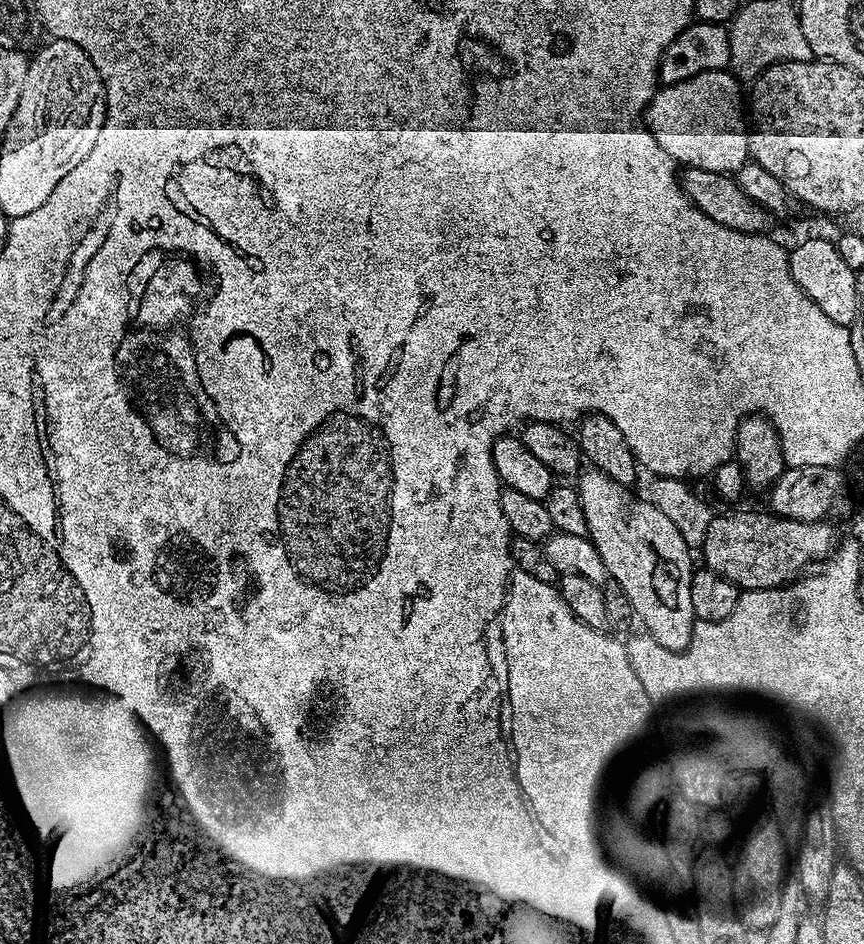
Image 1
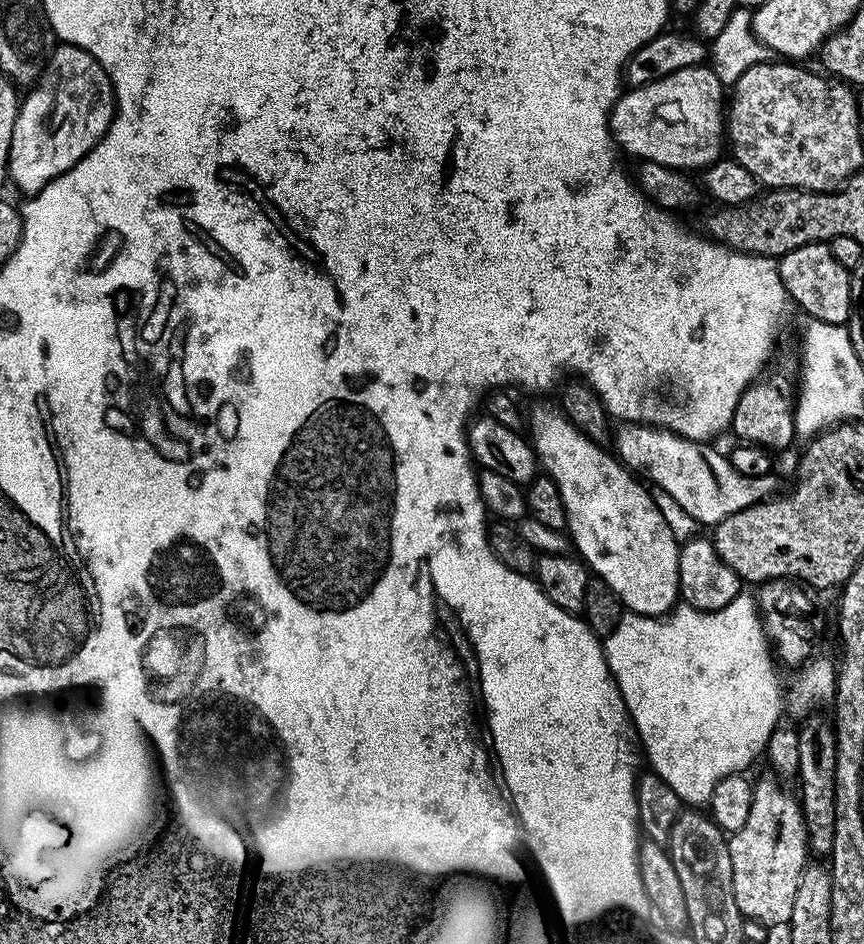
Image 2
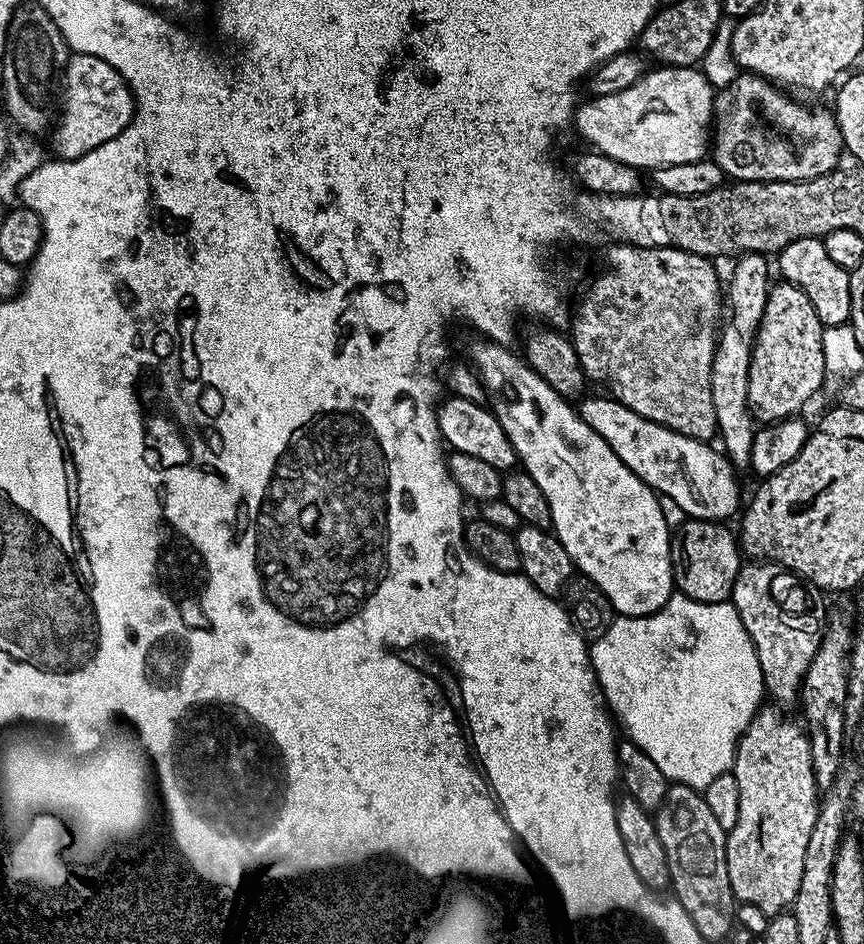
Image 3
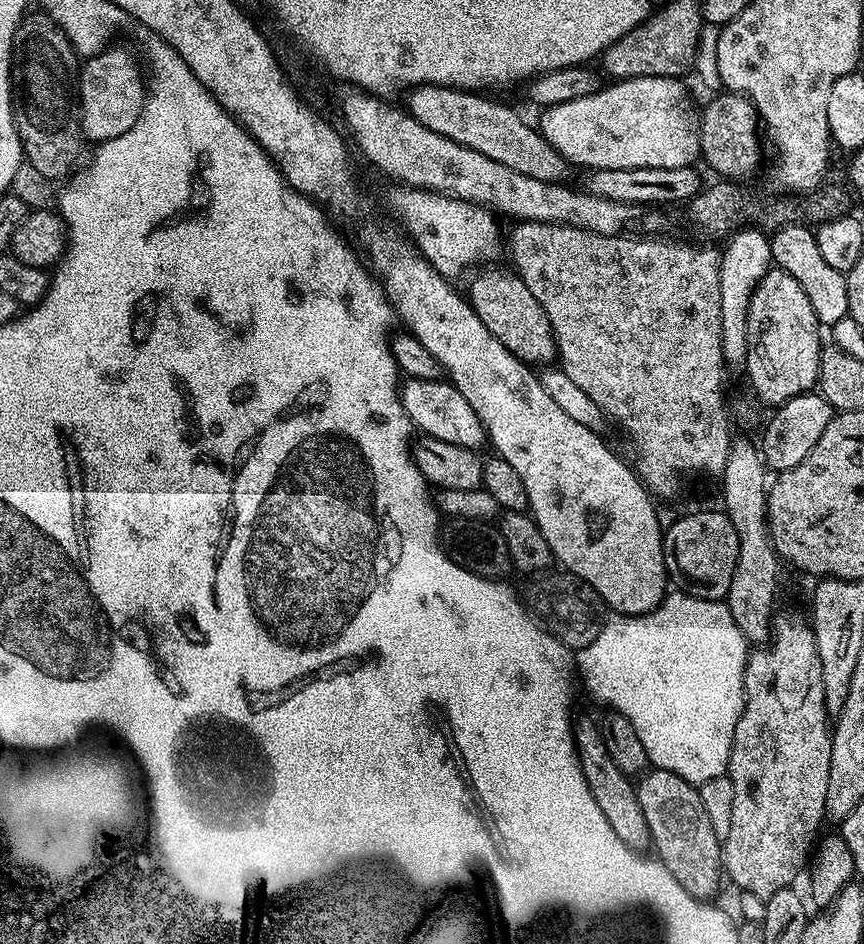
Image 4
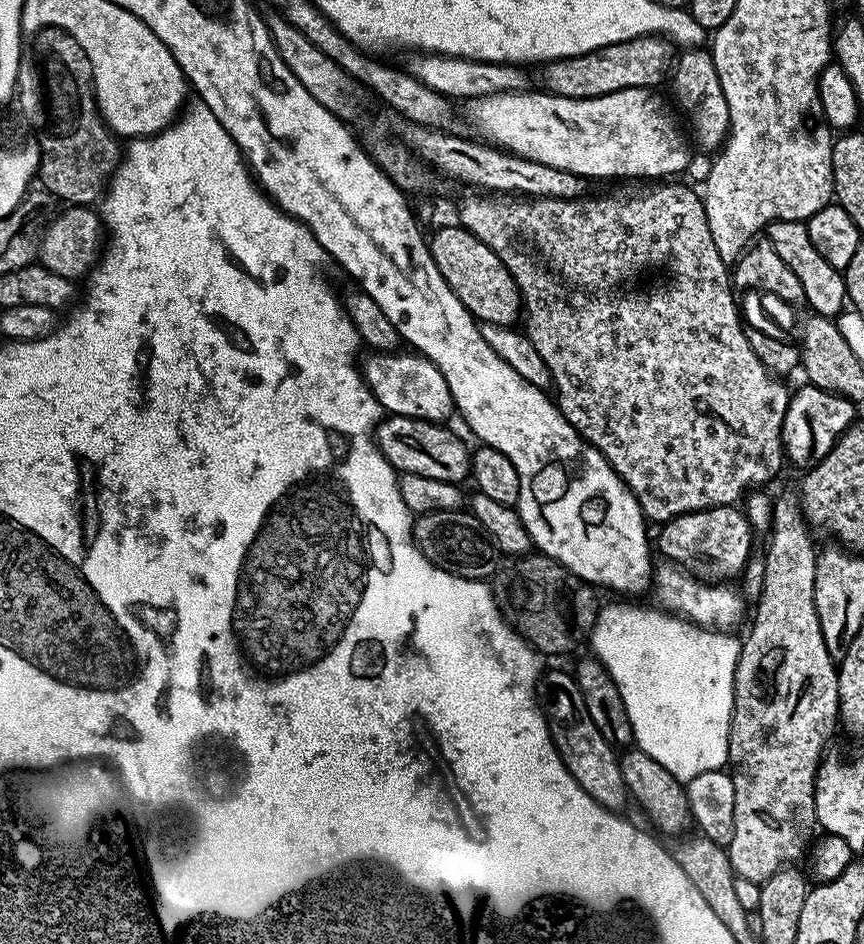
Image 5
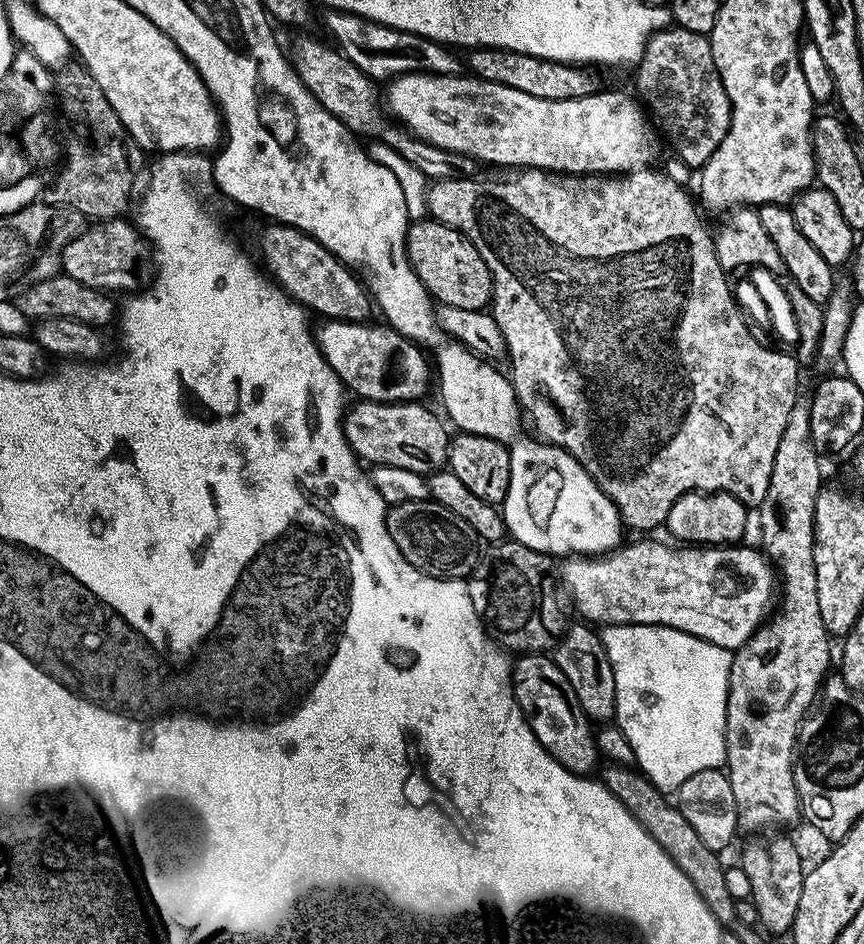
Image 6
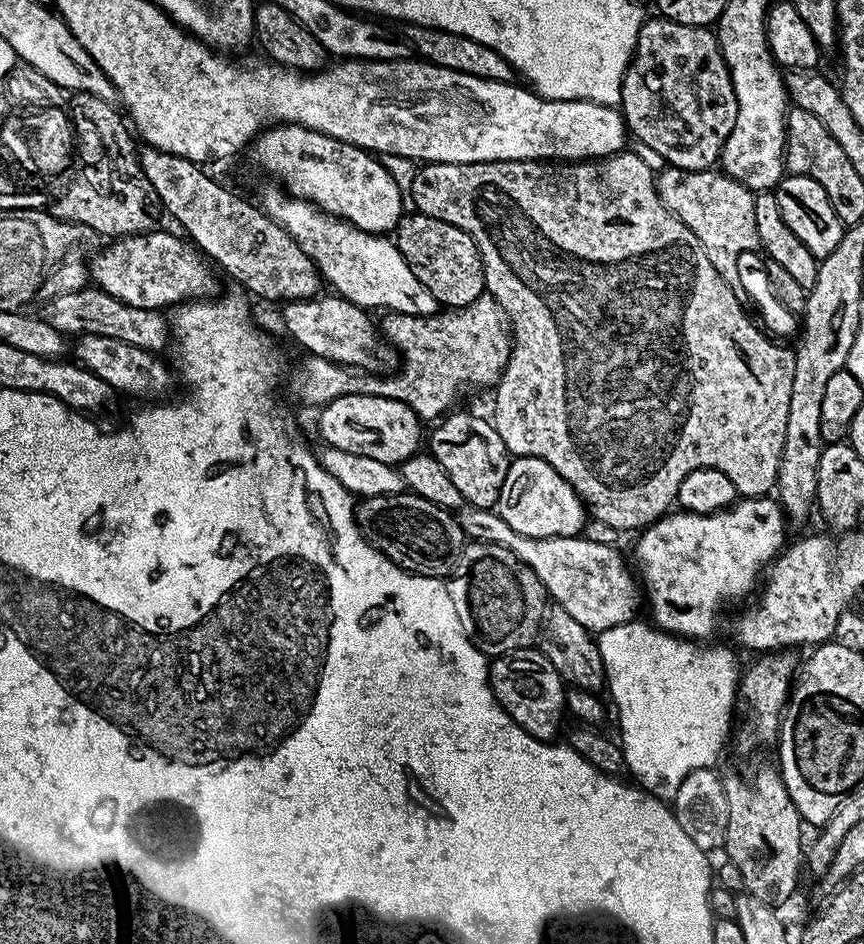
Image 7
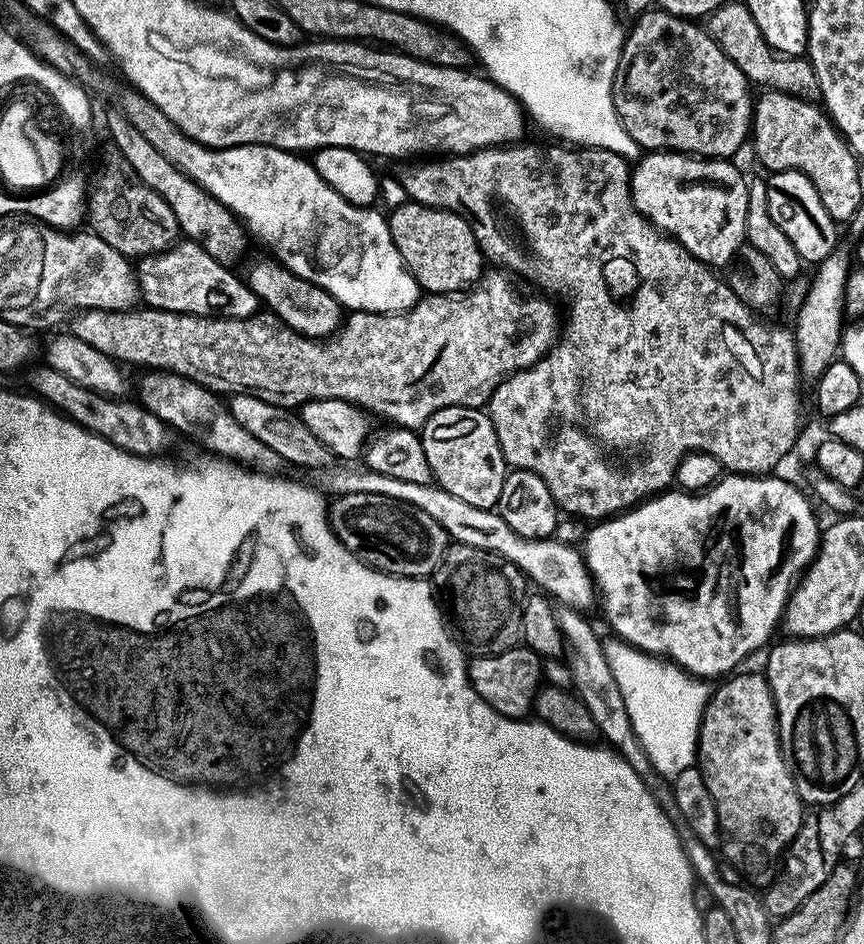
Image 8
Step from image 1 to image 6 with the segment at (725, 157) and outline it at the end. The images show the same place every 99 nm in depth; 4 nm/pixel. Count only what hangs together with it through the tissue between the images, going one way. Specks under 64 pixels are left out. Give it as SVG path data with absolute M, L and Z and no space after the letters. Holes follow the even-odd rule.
M412 72L395 77L387 87L389 87L388 96L386 92L387 111L412 135L417 136L420 140L425 140L428 144L457 152L463 156L471 156L480 162L485 160L488 164L513 164L516 167L513 169L516 170L542 168L552 174L623 174L633 172L635 168L649 167L653 163L652 159L660 152L661 141L658 139L657 129L654 127L649 113L645 111L641 101L635 95L629 94L627 96L624 92L601 90L594 93L593 96L575 96L573 100L547 100L546 98L534 98L531 94L522 94L522 90L514 90L505 84L477 80L471 74L436 76L426 72Z

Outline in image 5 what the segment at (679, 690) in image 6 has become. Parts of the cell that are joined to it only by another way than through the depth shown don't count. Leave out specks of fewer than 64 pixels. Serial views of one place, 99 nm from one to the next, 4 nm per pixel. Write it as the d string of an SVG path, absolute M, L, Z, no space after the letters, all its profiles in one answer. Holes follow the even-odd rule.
M608 604L599 609L596 613L596 621L590 633L591 651L597 660L602 662L602 666L614 678L614 686L618 686L618 694L622 694L622 702L626 706L626 714L630 718L632 727L632 738L635 747L641 748L654 762L661 766L666 766L674 778L682 782L687 782L698 778L698 774L706 774L706 770L721 770L728 763L728 735L732 725L732 707L734 707L734 674L736 673L736 663L740 657L741 641L732 637L733 633L728 630L713 630L701 628L699 624L693 624L690 620L685 620L683 616L677 616L670 612L665 612L659 607L638 608L632 604Z

